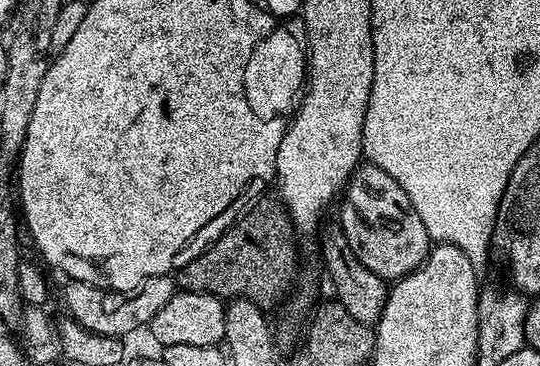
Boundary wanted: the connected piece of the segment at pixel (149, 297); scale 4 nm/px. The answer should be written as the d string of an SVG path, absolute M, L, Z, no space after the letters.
M173 274L148 277L137 293L105 291L103 287L93 287L84 281L69 280L62 291L69 318L74 319L84 329L100 335L123 337L137 327L145 328L150 319L168 303L176 293L176 279Z

